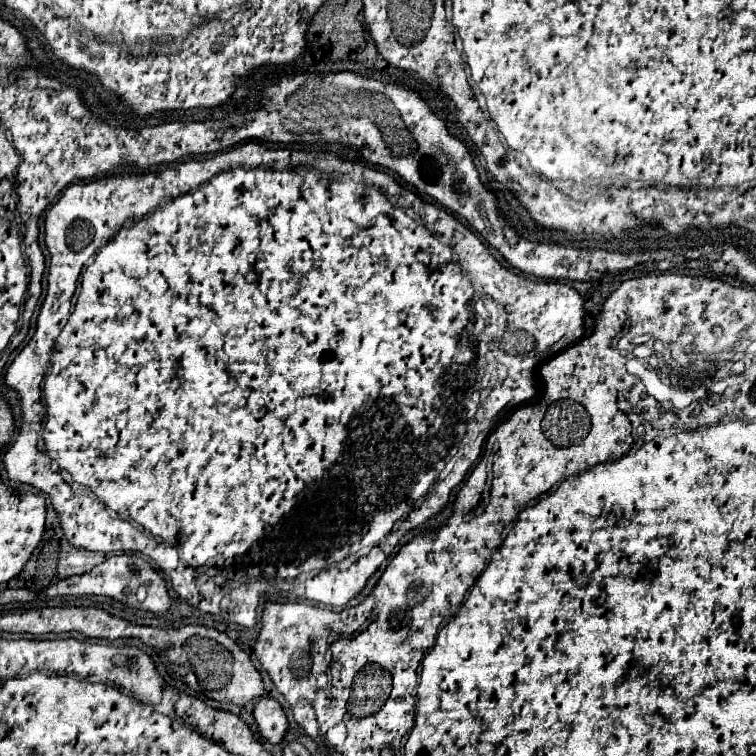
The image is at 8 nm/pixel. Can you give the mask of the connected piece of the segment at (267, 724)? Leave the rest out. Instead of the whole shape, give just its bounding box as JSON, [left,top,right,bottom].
[253,696,289,744]

